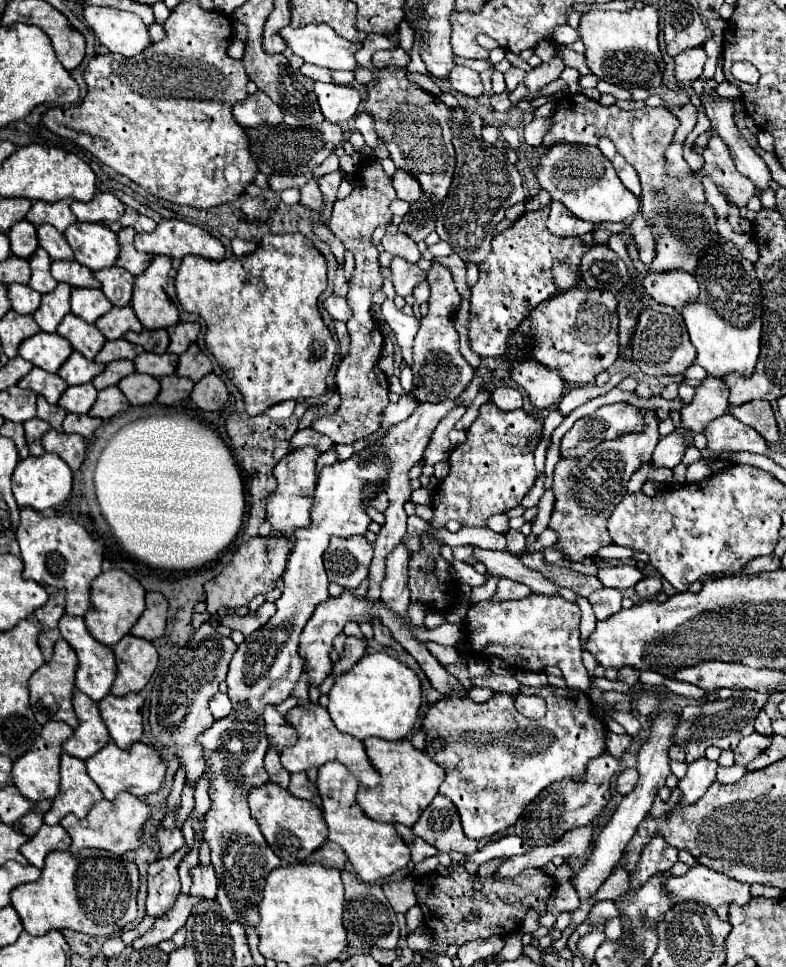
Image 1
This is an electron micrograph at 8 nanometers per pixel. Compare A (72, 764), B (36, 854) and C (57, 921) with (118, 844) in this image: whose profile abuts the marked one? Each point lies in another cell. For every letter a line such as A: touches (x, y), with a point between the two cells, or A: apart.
A: touches (80, 817)
B: touches (67, 833)
C: touches (97, 849)

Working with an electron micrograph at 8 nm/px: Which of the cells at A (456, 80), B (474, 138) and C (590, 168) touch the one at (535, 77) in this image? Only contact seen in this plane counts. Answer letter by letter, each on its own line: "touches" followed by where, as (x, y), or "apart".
A: apart
B: apart
C: apart

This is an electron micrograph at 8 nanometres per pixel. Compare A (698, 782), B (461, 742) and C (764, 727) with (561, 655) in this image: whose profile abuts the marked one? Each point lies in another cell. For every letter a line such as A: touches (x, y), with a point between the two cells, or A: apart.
A: apart
B: touches (577, 689)
C: apart

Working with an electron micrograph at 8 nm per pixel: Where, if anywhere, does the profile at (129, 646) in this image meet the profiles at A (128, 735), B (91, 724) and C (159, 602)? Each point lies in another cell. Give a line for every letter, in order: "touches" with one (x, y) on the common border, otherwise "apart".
A: touches (125, 695)
B: apart
C: touches (142, 637)

